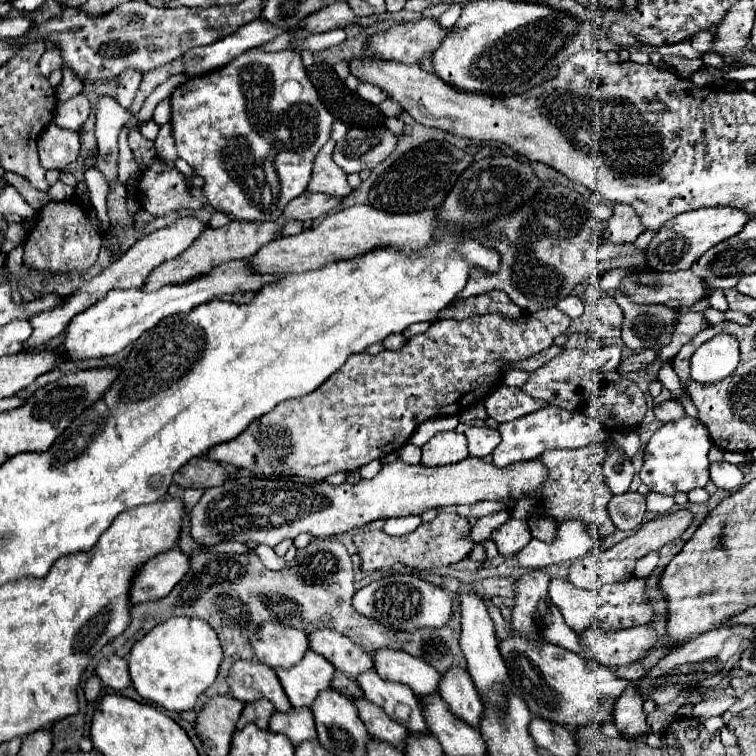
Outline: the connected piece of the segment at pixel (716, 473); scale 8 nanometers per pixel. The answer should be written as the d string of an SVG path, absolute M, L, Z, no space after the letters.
M719 461L719 463L711 463L711 481L719 487L719 489L729 489L735 491L739 489L741 481L743 481L743 473L739 471L737 465L731 465L727 461Z

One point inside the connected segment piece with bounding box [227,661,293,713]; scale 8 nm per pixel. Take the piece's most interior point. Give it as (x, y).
(249, 680)

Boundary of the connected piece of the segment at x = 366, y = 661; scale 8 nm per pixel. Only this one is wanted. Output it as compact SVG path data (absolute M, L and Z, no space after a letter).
M319 629L309 635L309 647L333 663L335 669L345 673L351 679L357 679L365 671L375 671L373 657L365 653L345 635L339 635L331 629Z

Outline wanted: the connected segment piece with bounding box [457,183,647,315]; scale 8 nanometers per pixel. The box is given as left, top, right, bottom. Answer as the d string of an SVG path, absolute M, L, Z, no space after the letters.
M547 183L537 197L525 203L523 209L491 223L481 233L483 243L501 253L501 267L497 273L475 269L457 299L497 289L505 291L523 313L531 315L541 309L555 307L557 301L573 291L575 285L584 284L589 277L601 275L609 269L627 267L631 271L647 271L645 255L631 243L609 245L601 239L609 217L611 209L607 205L587 201L575 189Z

